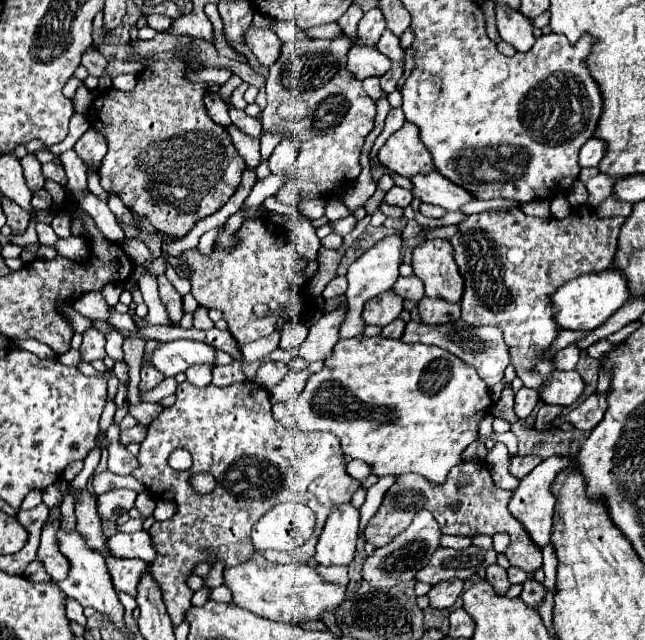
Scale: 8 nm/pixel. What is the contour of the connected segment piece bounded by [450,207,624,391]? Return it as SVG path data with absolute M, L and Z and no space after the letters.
M574 207L566 219L538 219L528 217L520 209L496 209L484 211L478 215L468 215L458 227L458 235L450 239L456 251L456 263L464 277L464 297L462 297L462 319L468 325L492 325L502 329L504 341L510 349L510 363L516 369L516 375L524 385L540 391L544 381L556 371L554 355L548 355L554 339L560 335L560 327L554 321L552 313L552 295L560 285L568 283L572 277L582 275L584 271L600 271L612 267L618 233L624 223L624 217L600 219L592 207Z

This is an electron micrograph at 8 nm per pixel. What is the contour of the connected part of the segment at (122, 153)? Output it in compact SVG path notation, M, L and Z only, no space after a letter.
M171 59L168 61L156 61L152 63L150 67L146 67L140 75L138 75L138 85L132 89L132 91L118 91L118 89L110 89L110 91L104 91L102 93L102 105L98 107L98 115L92 117L92 127L98 127L98 131L106 137L108 141L108 153L106 157L102 159L102 165L100 165L100 177L102 177L102 187L114 195L118 195L126 207L130 207L134 213L138 213L140 217L146 217L154 229L158 231L164 231L164 233L170 233L170 235L178 235L178 237L184 237L192 225L206 217L206 215L212 215L228 202L228 199L234 195L240 179L242 179L242 171L246 169L246 163L244 159L240 157L240 153L234 149L232 145L232 139L228 135L228 131L220 125L216 125L208 113L206 113L206 107L204 107L204 93L206 93L206 87L202 83L188 83L186 81L186 71L193 71L197 69L195 65L186 65L180 59Z

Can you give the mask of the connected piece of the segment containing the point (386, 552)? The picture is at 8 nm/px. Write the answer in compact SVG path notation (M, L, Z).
M420 509L416 513L412 525L406 531L402 531L398 537L394 537L390 541L390 545L380 547L380 549L374 551L374 555L366 557L364 567L362 567L362 577L372 587L378 587L378 589L394 587L394 585L398 585L402 581L412 579L414 577L414 569L422 569L426 565L426 561L430 559L430 555L438 549L440 537L442 537L442 531L438 529L438 523L432 517L432 513L428 509Z

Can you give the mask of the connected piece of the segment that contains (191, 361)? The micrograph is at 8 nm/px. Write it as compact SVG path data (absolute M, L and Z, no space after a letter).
M172 341L160 345L152 355L152 365L160 369L166 377L184 373L192 365L216 367L216 349L202 341Z

